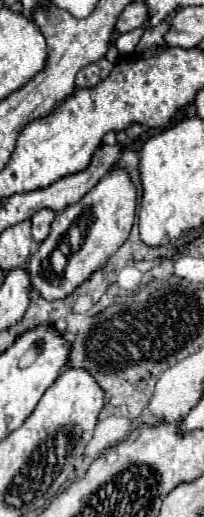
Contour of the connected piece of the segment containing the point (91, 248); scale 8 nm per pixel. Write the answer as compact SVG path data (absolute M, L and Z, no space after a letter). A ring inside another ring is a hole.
M112 169L78 203L56 213L48 239L40 243L38 251L32 253L28 265L24 267L30 275L30 291L40 293L40 297L46 301L56 301L72 295L74 289L84 283L94 271L102 269L118 251L118 247L128 239L134 223L134 209L136 189L130 177L122 169ZM54 249L60 249L68 259L62 273L50 267L50 255Z

